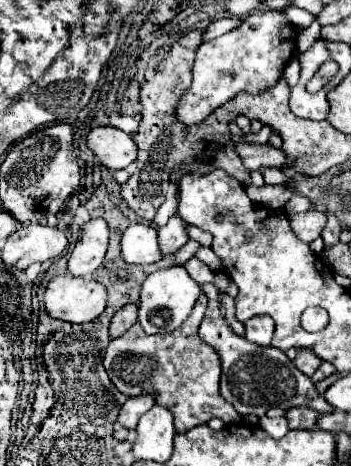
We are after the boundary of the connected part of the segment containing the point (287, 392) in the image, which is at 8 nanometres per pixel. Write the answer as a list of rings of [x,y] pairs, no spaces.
[[[212,283],[202,285],[202,293],[208,297],[208,307],[204,313],[204,319],[200,323],[200,337],[210,343],[220,359],[222,359],[222,379],[220,379],[220,395],[234,405],[234,409],[246,417],[256,415],[262,417],[266,409],[270,407],[310,407],[318,413],[330,413],[334,411],[326,399],[314,389],[314,383],[310,377],[306,377],[302,371],[294,367],[294,363],[286,357],[284,351],[276,347],[260,347],[256,343],[246,341],[244,337],[238,337],[224,321],[220,311],[220,291]]]

